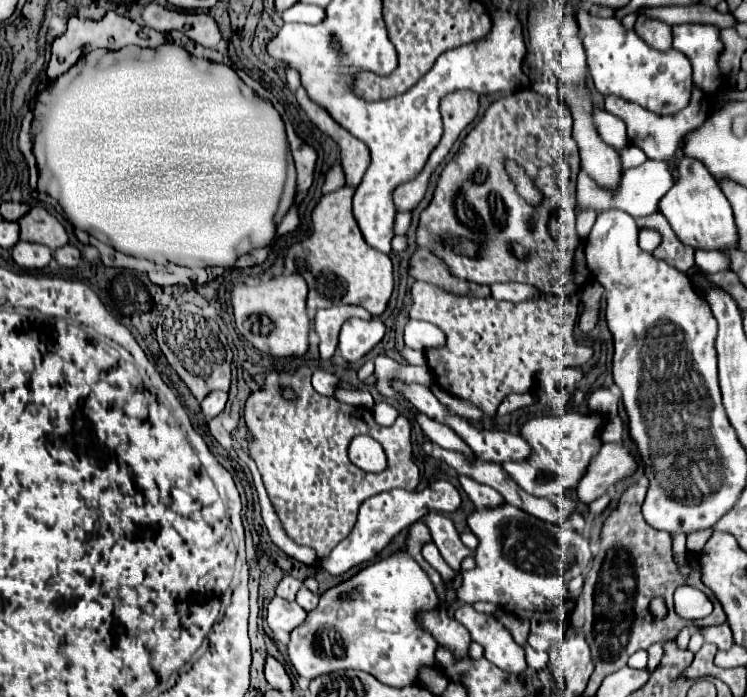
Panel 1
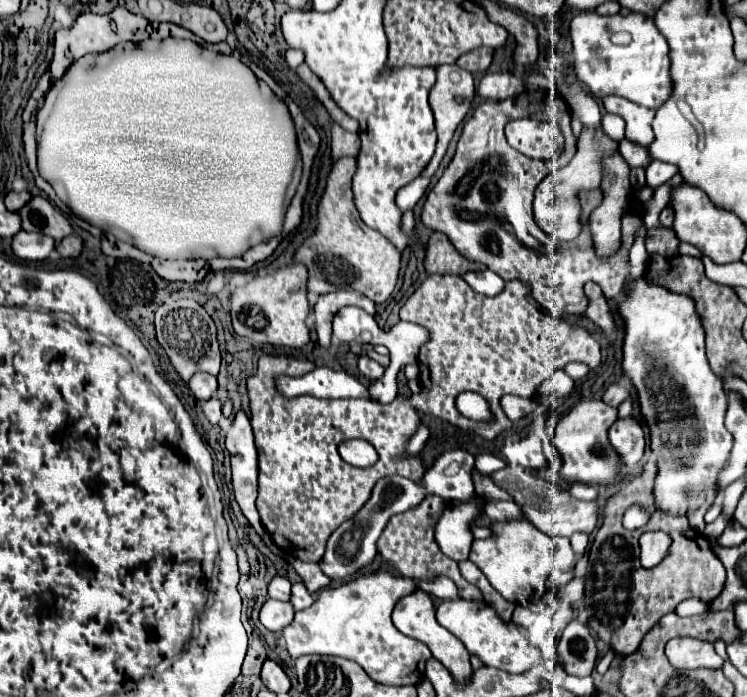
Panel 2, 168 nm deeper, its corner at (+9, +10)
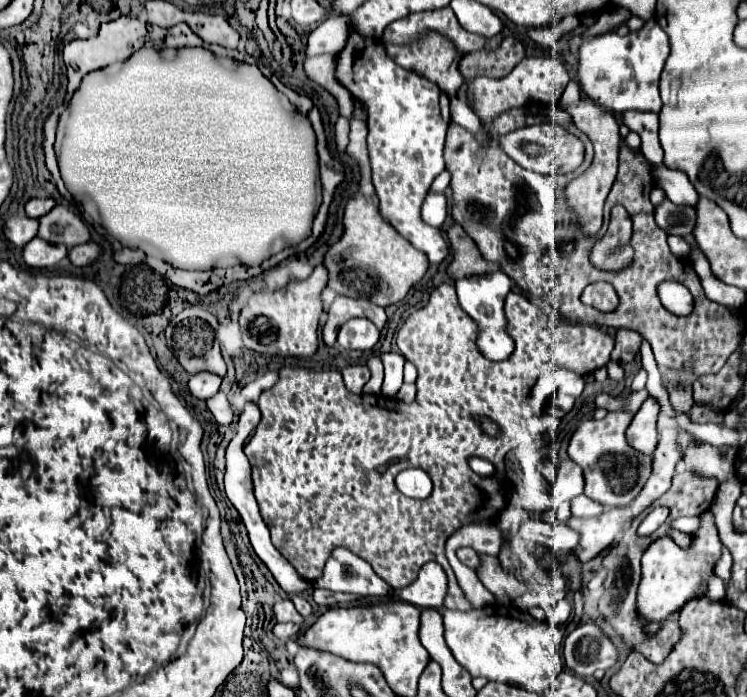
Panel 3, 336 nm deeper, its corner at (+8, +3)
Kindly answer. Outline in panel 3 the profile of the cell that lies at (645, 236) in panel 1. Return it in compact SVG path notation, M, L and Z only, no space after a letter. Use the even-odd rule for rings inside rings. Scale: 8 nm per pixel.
M664 199L662 205L656 207L656 223L668 235L690 235L696 225L696 209L694 207L678 207L672 201Z

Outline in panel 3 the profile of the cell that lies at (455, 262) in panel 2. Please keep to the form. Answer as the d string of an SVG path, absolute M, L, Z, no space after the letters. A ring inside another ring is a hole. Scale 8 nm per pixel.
M452 225L448 229L450 247L454 253L454 259L448 267L448 275L452 279L462 279L470 275L484 275L488 273L488 261L482 259L482 253L478 251L476 243L468 237L462 225Z

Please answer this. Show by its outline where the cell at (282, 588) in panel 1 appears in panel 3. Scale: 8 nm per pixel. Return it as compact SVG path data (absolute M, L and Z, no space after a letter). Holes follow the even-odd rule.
M280 599L280 601L276 601L276 605L274 605L274 615L276 615L276 621L278 623L286 623L286 621L290 621L290 623L302 623L302 615L298 615L298 611L296 611L296 607L292 605L292 601L290 599Z

